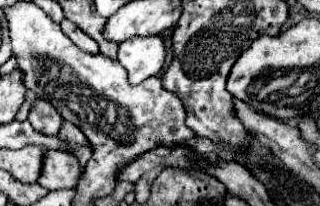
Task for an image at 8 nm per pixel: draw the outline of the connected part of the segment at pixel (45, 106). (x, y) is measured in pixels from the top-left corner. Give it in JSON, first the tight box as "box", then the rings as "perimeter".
{"box":[29,100,63,136],"perimeter":[[[37,100],[31,110],[29,110],[29,122],[35,130],[39,130],[41,134],[51,134],[55,136],[61,128],[63,118],[59,118],[59,112],[45,100]]]}

